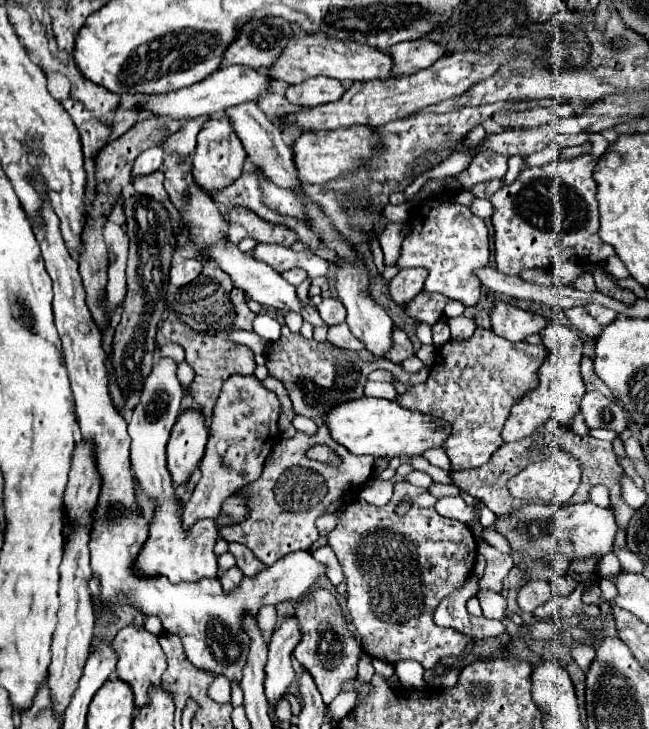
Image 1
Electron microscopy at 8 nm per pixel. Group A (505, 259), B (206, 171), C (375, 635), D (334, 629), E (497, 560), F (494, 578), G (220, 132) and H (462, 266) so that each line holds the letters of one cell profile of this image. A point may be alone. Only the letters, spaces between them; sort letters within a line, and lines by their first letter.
A
B G
C
D
E F
H

